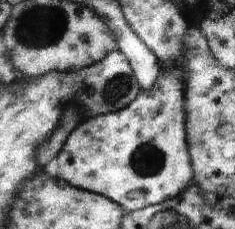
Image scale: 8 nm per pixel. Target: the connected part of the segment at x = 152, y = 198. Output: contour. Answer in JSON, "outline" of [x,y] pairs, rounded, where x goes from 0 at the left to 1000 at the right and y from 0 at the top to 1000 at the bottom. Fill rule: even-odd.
{"outline":[[[770,301],[694,306],[694,332],[638,406],[591,406],[540,467],[383,511],[340,533],[289,590],[247,681],[247,777],[323,821],[396,838],[489,878],[540,930],[630,895],[689,886],[791,834],[826,795],[826,721],[796,629],[787,354]]]}

